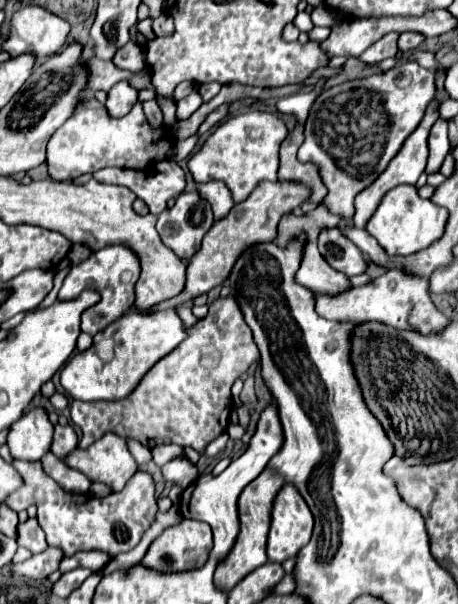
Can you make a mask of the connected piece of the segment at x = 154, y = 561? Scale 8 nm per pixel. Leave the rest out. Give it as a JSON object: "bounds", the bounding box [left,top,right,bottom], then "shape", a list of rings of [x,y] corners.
{"bounds":[142,521,212,573],"shape":[[[180,521],[174,527],[164,529],[164,533],[152,541],[148,553],[142,559],[142,565],[146,569],[158,571],[158,573],[178,573],[178,571],[190,571],[198,569],[208,561],[208,555],[212,551],[212,529],[210,525],[202,521]]]}

